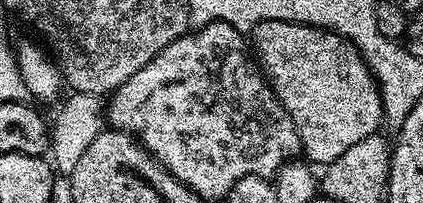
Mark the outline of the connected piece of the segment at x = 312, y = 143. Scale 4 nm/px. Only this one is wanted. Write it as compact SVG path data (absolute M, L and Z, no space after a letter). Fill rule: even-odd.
M265 20L257 24L254 30L250 31L249 38L250 41L251 38L255 41L253 54L262 73L269 79L275 95L279 97L279 103L295 121L299 145L302 153L307 153L305 158L308 163L326 164L337 160L341 152L353 148L353 144L365 140L365 136L376 133L384 125L383 96L379 93L379 83L349 39L319 26L304 26L301 22L281 20Z

